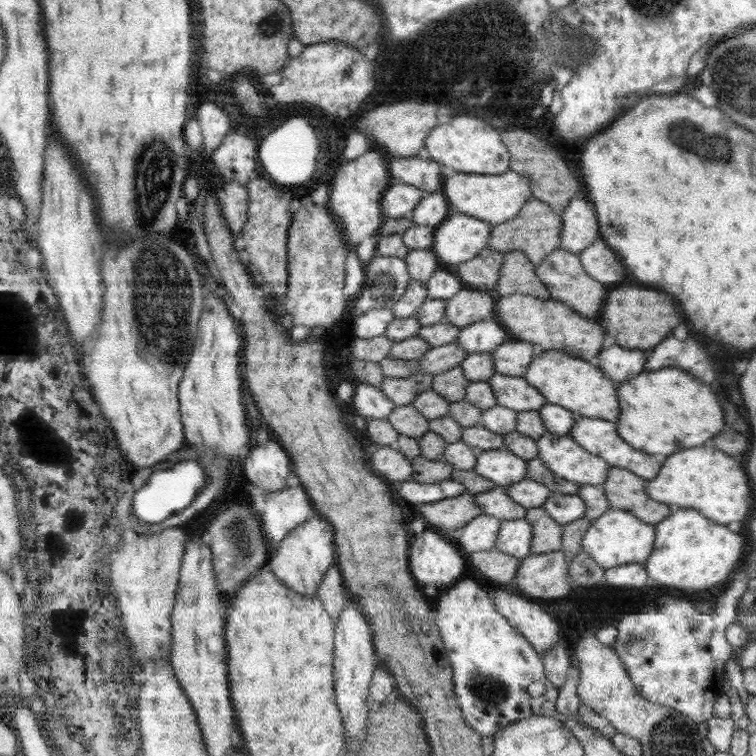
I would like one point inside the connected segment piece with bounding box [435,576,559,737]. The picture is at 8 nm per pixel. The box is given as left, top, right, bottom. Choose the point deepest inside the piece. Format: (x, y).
(493, 665)

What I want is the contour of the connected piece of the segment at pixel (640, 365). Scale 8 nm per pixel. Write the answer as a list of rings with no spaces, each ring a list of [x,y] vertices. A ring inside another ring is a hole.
[[[612,345],[602,348],[597,354],[595,364],[602,368],[605,377],[620,384],[634,379],[637,374],[646,370],[647,352],[639,349],[622,348]]]

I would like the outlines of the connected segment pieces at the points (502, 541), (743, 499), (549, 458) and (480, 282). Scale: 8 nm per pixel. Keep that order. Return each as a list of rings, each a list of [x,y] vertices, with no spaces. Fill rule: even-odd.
[[[526,518],[504,520],[492,549],[507,552],[510,556],[516,556],[518,560],[522,560],[531,554],[531,540],[532,527]]]
[[[698,446],[662,457],[658,474],[645,484],[646,494],[675,508],[694,509],[714,523],[736,527],[753,510],[751,485],[744,464],[713,446]]]
[[[546,432],[540,436],[537,442],[538,451],[540,451],[538,458],[544,461],[548,468],[560,478],[582,485],[601,485],[606,480],[610,465],[598,456],[594,456],[587,452],[586,449],[580,447],[569,434],[562,436]]]
[[[486,247],[473,259],[457,264],[456,276],[466,288],[495,292],[504,257],[503,252]]]

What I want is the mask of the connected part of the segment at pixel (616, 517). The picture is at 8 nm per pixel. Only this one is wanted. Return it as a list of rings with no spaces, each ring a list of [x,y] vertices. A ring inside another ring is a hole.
[[[609,508],[603,516],[592,521],[583,536],[581,548],[605,569],[622,564],[644,564],[653,551],[655,535],[655,526],[638,520],[629,512]]]

